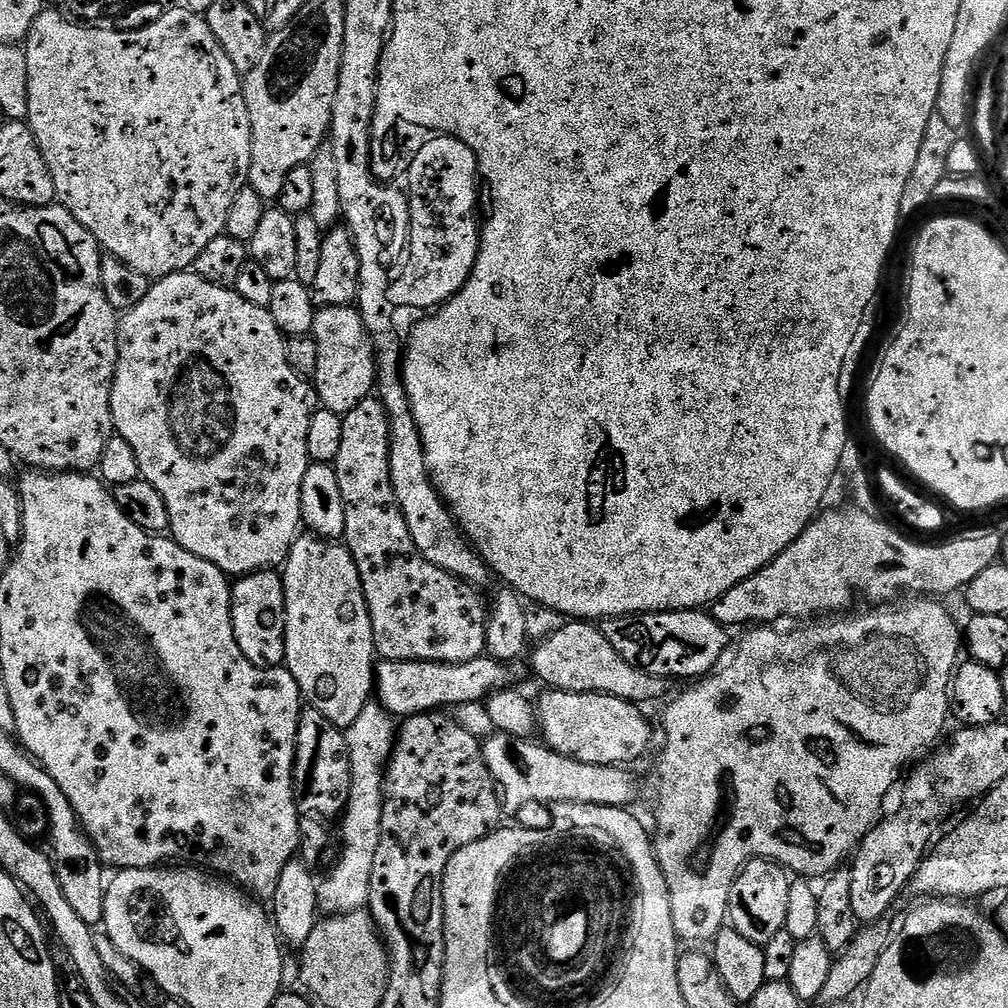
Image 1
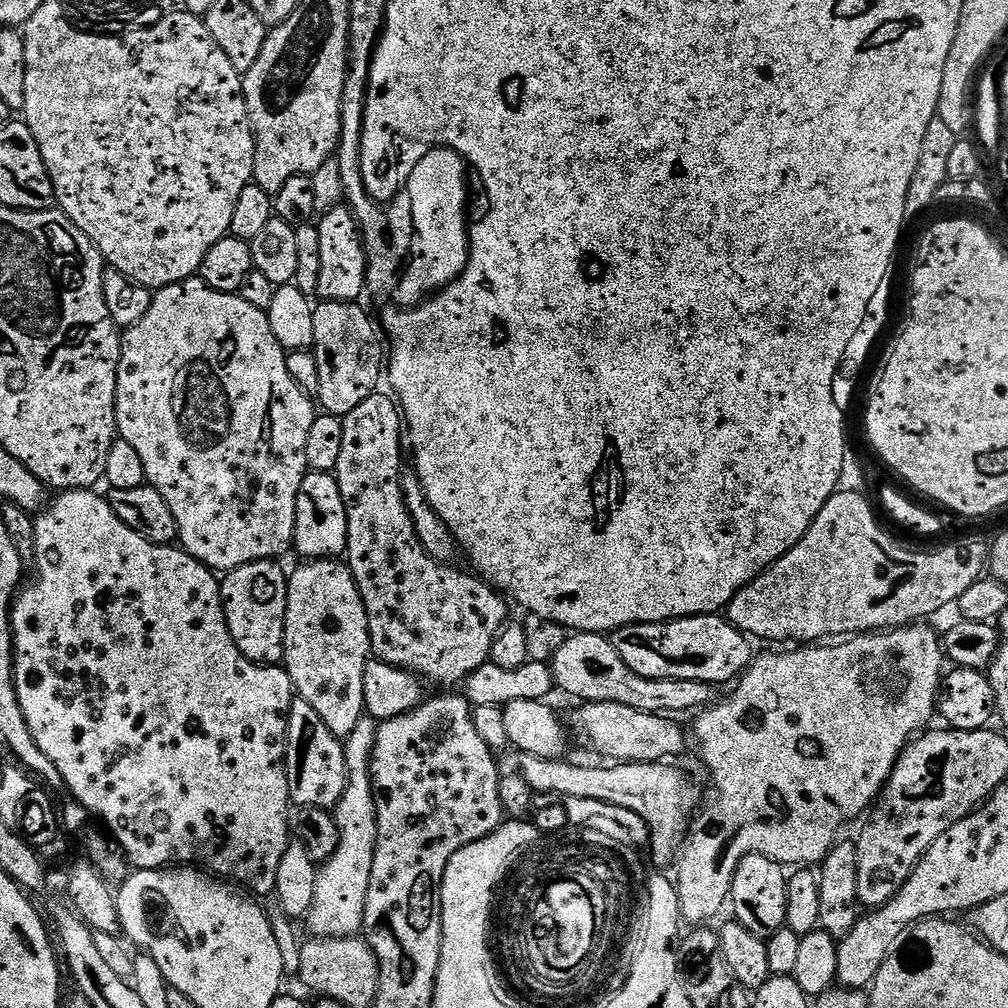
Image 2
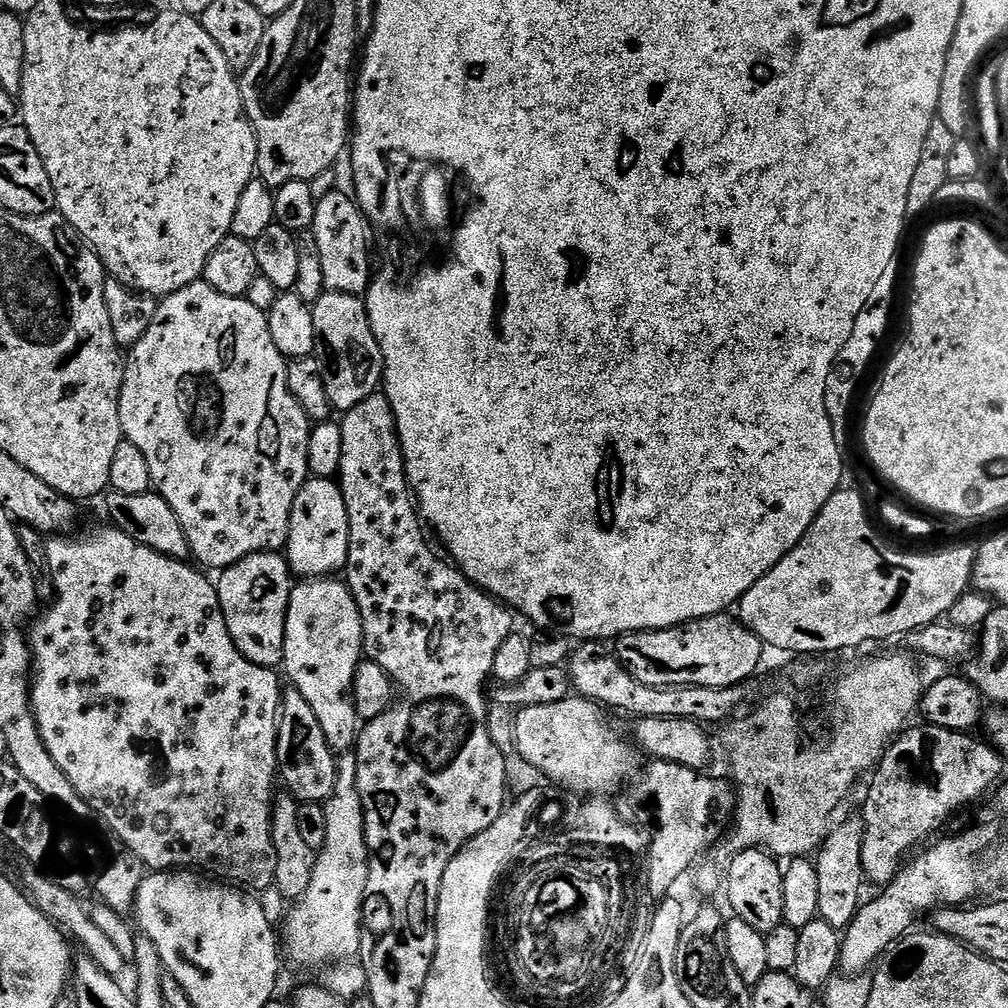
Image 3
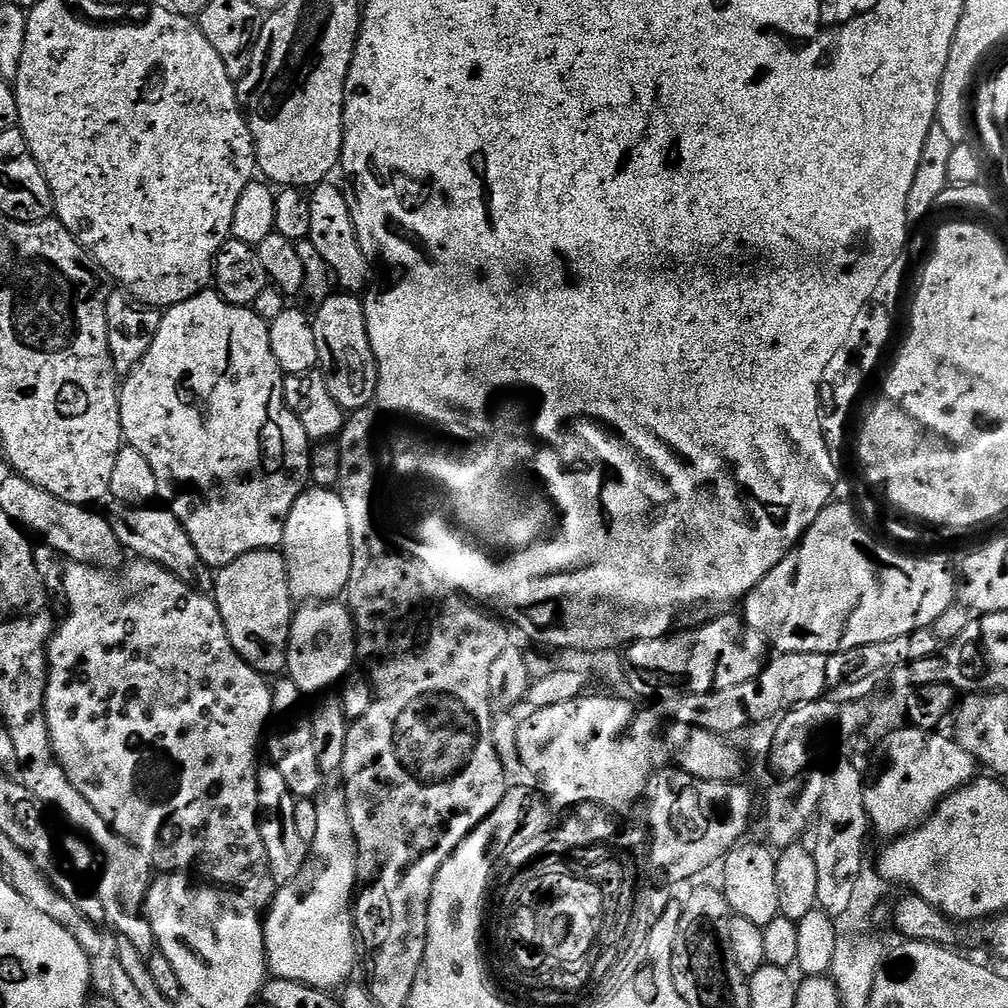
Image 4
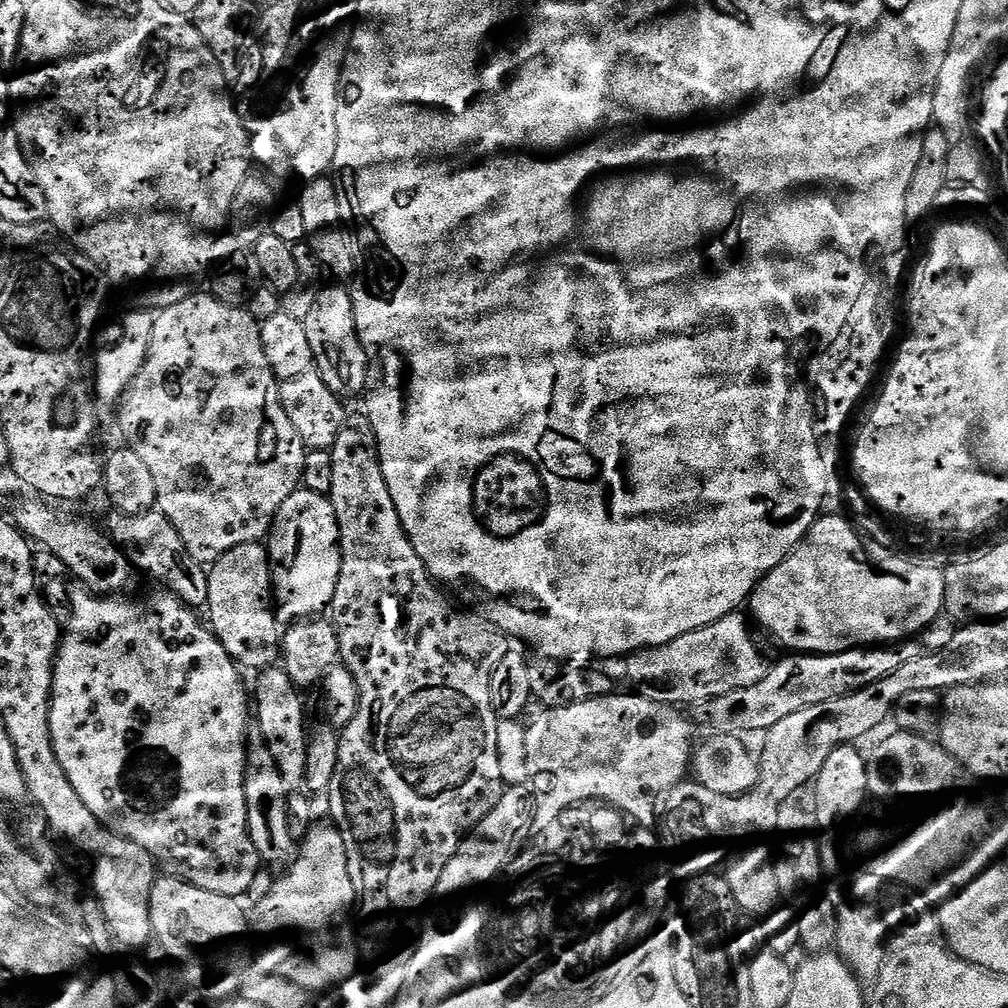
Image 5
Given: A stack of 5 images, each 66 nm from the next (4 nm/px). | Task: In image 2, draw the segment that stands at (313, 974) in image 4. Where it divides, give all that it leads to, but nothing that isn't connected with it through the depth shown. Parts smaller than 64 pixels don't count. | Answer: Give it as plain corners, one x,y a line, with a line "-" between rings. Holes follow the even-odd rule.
371,718
360,720
358,726
354,726
354,730
343,741
348,781
346,782
346,788
342,790
342,798
336,803
334,809
336,829
340,835
340,841
338,842
338,850
334,850
332,857
325,864
319,865
316,874
316,885
314,886
314,902
310,906
306,917
308,928
312,931
309,933
316,938
352,938
364,926
364,903
370,890
370,874
374,870
374,850
376,849
378,830
372,780
368,776
377,727
377,721

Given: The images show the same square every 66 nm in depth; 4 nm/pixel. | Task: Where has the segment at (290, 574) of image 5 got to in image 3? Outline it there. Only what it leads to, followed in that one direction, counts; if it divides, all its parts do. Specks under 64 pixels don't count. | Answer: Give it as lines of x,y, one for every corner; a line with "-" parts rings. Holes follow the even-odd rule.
309,478
298,490
290,514
286,545
289,568
300,578
328,578
348,567
348,515
342,490
335,479

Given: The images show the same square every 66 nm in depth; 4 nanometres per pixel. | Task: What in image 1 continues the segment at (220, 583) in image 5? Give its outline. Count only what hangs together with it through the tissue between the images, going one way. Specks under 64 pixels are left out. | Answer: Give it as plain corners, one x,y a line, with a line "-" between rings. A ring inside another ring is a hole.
279,571
251,572
232,584
232,625
242,654
259,668
284,664
284,577

